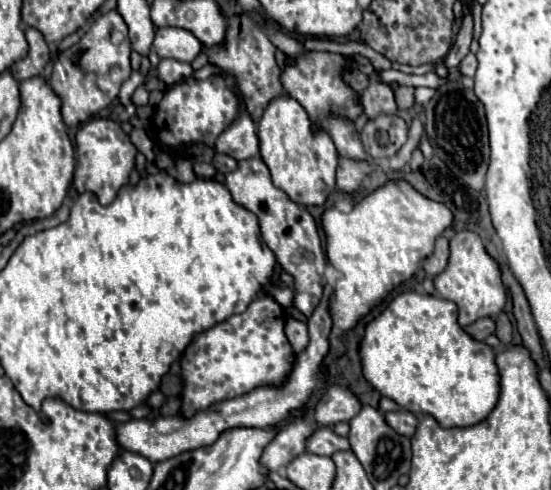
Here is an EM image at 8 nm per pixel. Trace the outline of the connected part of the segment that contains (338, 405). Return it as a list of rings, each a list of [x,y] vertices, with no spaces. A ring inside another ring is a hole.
[[[333,385],[317,401],[313,415],[319,425],[329,427],[339,421],[349,421],[351,417],[355,417],[355,411],[359,411],[359,407],[361,405],[357,397],[347,387]]]

